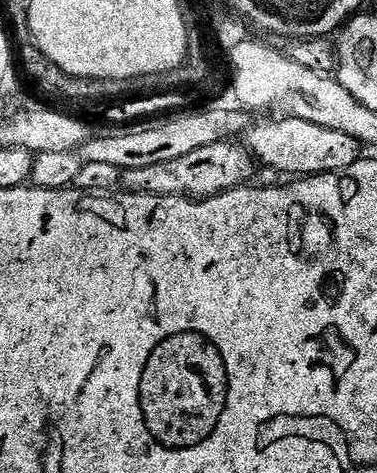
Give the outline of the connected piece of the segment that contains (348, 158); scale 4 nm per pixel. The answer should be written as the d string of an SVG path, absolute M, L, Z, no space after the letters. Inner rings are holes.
M267 117L264 123L259 123L259 121L252 122L251 126L247 128L245 132L245 146L252 155L255 156L256 160L260 164L263 163L267 167L272 167L275 171L280 171L281 174L287 175L283 177L306 177L308 175L337 175L342 176L347 170L349 170L353 164L358 163L361 158L361 144L359 140L349 137L349 133L341 133L337 129L325 129L325 125L313 125L313 121L301 121L300 119L293 119L290 117L279 117L283 119L271 119L275 117Z

